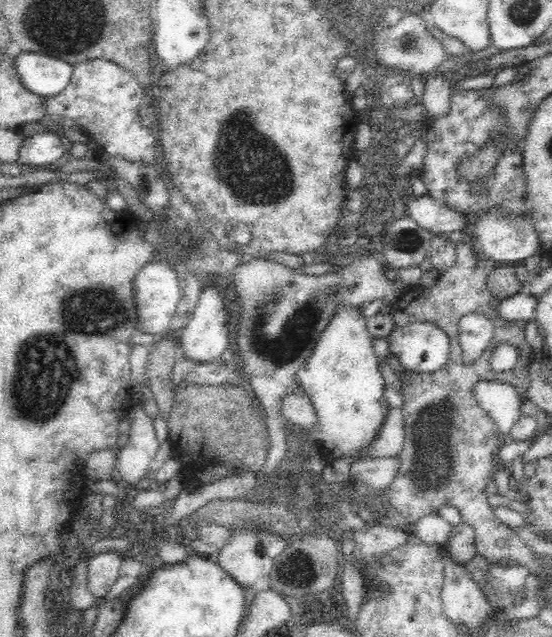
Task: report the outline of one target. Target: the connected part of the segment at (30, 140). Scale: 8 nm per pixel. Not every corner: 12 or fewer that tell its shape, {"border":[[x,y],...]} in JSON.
{"border":[[38,132],[21,144],[26,169],[56,166],[65,132]]}

